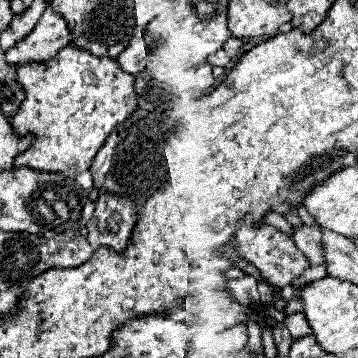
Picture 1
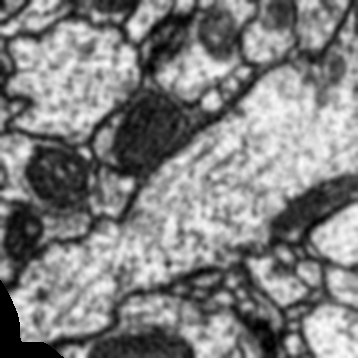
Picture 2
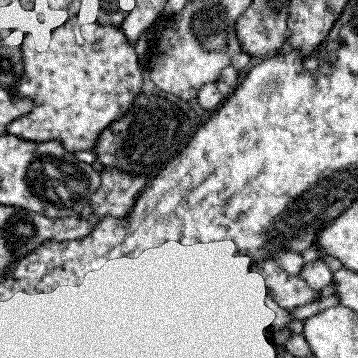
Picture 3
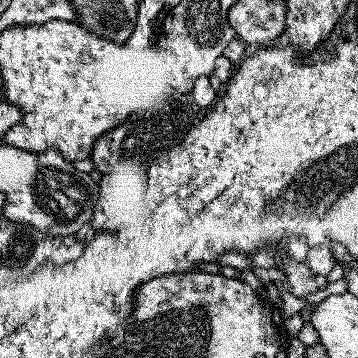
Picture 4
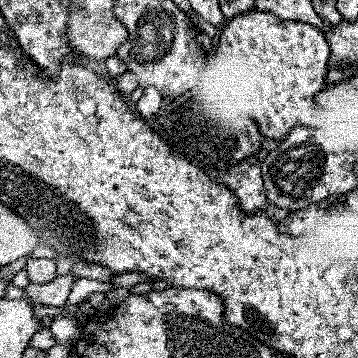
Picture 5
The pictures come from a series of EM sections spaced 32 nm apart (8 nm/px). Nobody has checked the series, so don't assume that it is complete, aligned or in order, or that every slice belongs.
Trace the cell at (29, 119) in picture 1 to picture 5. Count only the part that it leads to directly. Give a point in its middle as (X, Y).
(266, 68)

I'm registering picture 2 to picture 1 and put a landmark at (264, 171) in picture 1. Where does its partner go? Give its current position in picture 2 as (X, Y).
(270, 197)

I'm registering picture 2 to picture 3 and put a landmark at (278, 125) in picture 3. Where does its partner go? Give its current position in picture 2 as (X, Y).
(283, 133)

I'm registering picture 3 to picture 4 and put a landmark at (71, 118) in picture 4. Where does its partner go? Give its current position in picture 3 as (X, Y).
(82, 109)

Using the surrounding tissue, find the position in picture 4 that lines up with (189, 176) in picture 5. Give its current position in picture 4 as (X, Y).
(168, 162)

